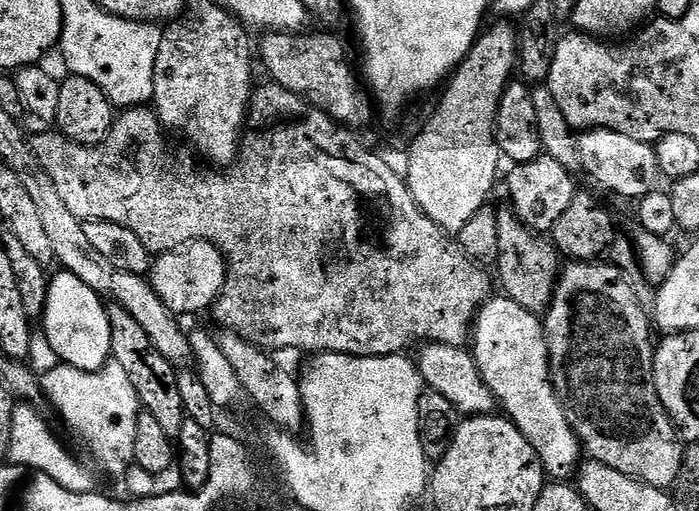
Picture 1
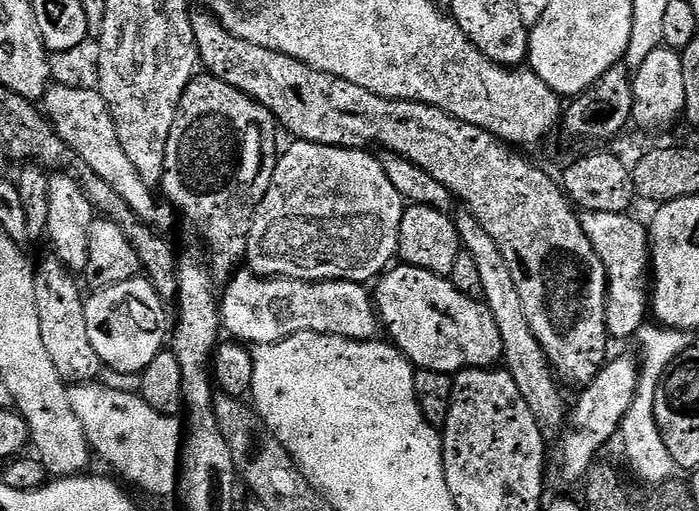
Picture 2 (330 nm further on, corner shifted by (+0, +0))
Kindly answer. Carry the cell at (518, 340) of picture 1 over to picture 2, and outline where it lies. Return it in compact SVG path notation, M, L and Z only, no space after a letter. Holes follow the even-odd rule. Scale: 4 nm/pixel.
M400 262L389 267L374 287L374 308L379 323L380 320L384 323L385 330L392 335L391 343L417 369L455 374L501 363L502 337L490 310L479 299L456 289L449 277Z

